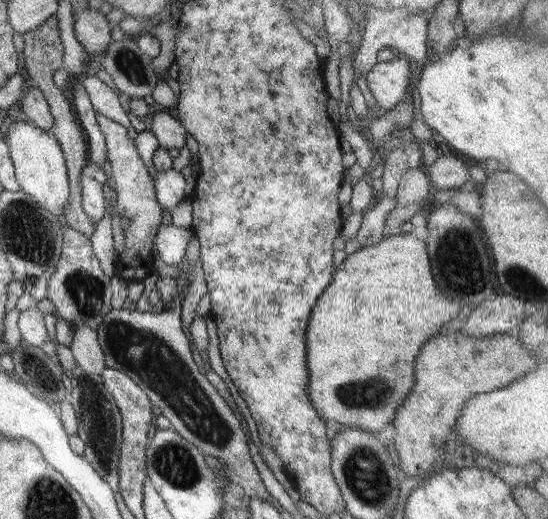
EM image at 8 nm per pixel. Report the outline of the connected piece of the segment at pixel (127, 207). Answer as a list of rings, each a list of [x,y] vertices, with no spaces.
[[[94,112],[94,116],[106,143],[106,158],[109,160],[113,183],[115,183],[113,192],[116,198],[115,208],[120,217],[125,217],[129,221],[127,227],[123,229],[125,241],[123,252],[116,256],[115,276],[128,283],[139,281],[144,274],[143,269],[151,267],[153,263],[151,247],[162,220],[161,207],[156,200],[151,176],[137,153],[134,139],[129,138],[125,127],[120,123],[111,121],[97,112]]]

